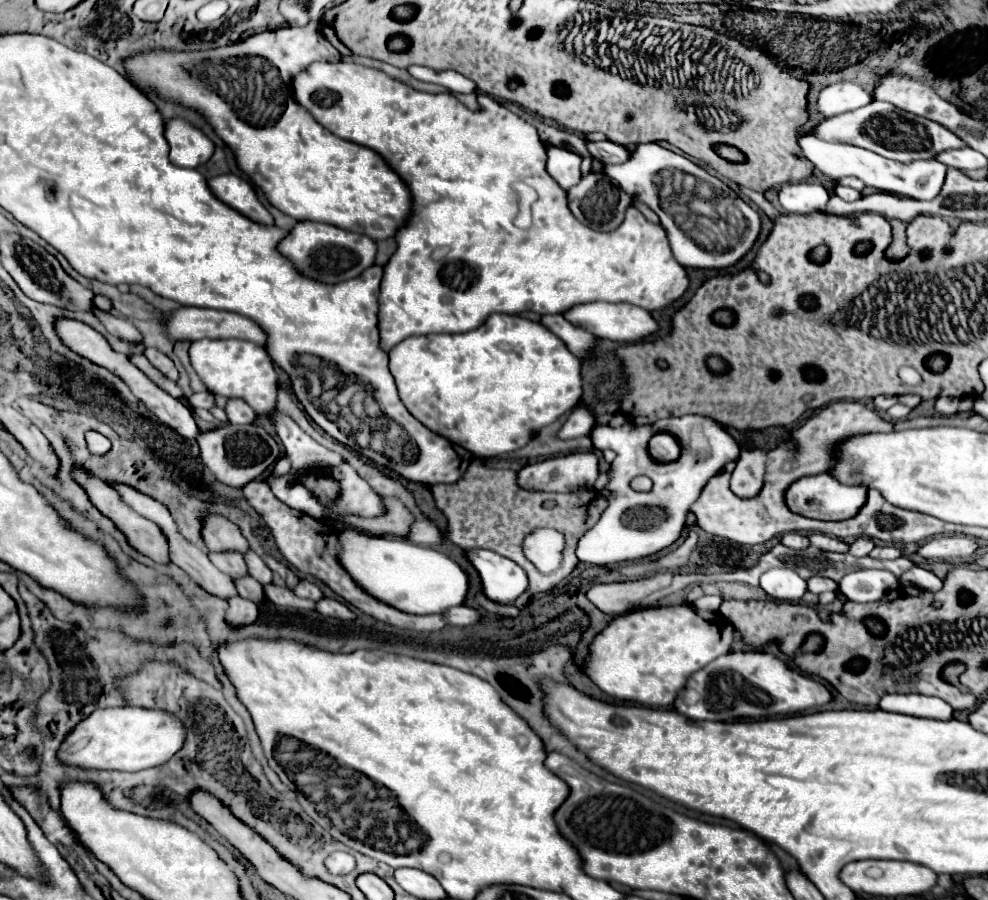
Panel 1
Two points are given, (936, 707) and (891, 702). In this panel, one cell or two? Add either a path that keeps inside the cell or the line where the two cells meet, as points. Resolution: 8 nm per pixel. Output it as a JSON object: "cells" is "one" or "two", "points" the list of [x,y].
{"cells":"one","points":[[914,706]]}

